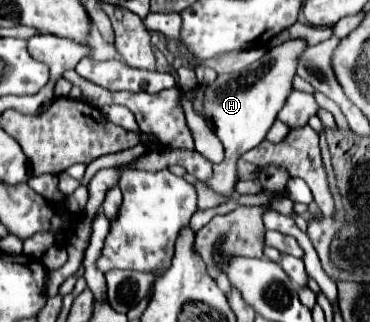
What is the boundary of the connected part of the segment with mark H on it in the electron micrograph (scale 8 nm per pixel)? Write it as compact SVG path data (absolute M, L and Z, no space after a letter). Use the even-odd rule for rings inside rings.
M289 40L281 46L271 48L261 60L253 62L249 68L233 74L221 74L213 84L205 86L203 102L207 124L225 146L225 160L213 166L213 178L209 180L209 186L215 192L233 192L237 182L237 160L241 154L265 140L271 124L277 118L277 112L283 108L285 98L293 90L291 80L295 76L297 58L305 50L305 46L305 40Z

